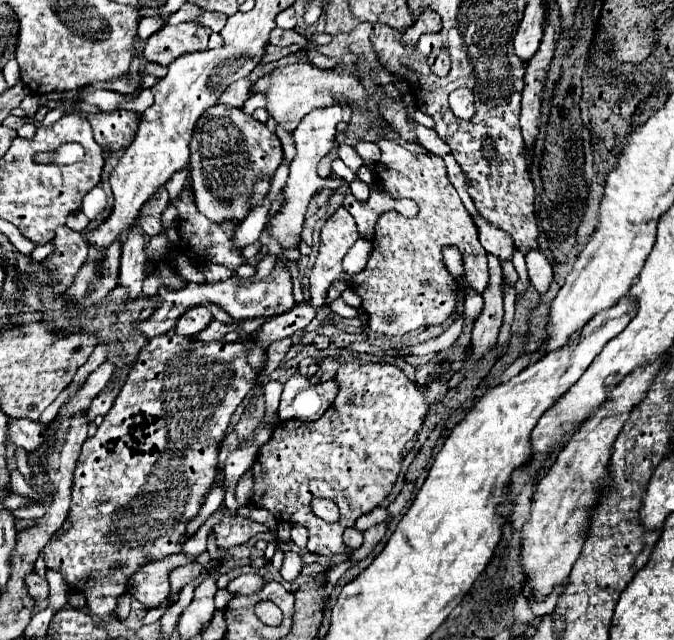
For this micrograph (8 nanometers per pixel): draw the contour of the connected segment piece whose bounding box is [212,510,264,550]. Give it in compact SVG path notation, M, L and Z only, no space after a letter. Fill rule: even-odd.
M224 510L224 518L220 524L216 524L212 528L214 536L216 536L216 544L222 548L222 550L228 550L232 546L238 546L238 544L244 544L248 538L252 538L254 534L258 532L264 532L264 526L262 524L256 524L256 522L250 522L246 518L240 518L240 516L232 516L228 510Z

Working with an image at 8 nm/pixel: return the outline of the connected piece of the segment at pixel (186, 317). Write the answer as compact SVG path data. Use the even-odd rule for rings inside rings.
M194 306L190 310L186 310L174 326L176 334L184 334L184 336L192 336L196 332L200 332L202 328L206 328L212 320L212 314L204 308L204 306Z

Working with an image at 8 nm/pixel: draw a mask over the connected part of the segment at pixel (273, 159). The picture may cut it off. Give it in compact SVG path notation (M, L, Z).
M216 104L198 120L198 130L194 130L194 138L190 142L190 178L194 190L194 202L198 212L206 214L212 222L242 222L250 212L250 198L254 190L254 182L258 176L272 176L280 166L284 154L280 140L274 132L270 132L262 122L254 120L240 108L232 108L226 104Z

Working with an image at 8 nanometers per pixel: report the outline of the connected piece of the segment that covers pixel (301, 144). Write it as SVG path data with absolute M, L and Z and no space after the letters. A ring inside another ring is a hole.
M330 106L330 108L318 108L318 110L312 110L310 114L306 114L298 128L292 132L294 136L294 144L296 144L296 156L294 160L290 162L290 176L288 176L288 182L286 186L282 188L282 194L284 194L284 202L282 202L282 208L278 214L274 214L268 222L268 234L272 236L272 240L276 240L280 244L282 250L294 250L298 246L298 236L302 232L302 224L304 224L304 214L306 214L306 208L312 200L312 196L326 188L326 180L322 180L318 174L316 174L316 166L318 162L332 150L332 142L334 142L334 136L336 136L337 124L345 119L350 120L352 118L352 109L348 106Z

